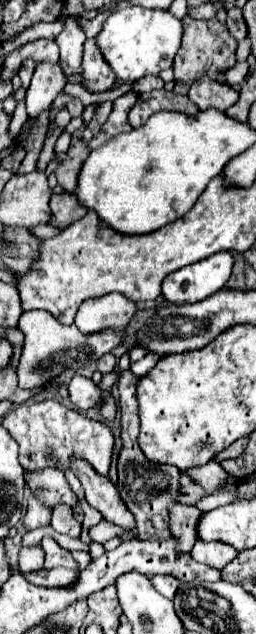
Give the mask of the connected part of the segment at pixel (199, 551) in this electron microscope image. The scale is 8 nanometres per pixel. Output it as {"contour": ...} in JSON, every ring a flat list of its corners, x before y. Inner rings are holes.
{"contour":[[196,542,192,548,192,558,200,564,206,564,210,568,218,568,222,570,228,562,232,562,236,558,236,550,228,544,220,544,220,542]]}

